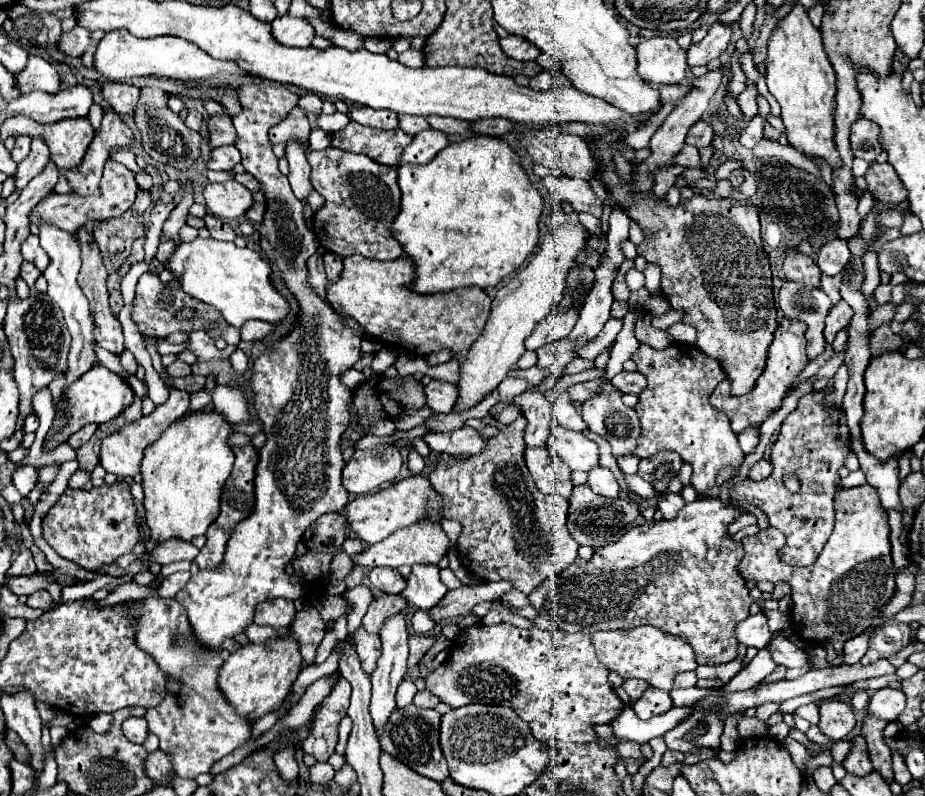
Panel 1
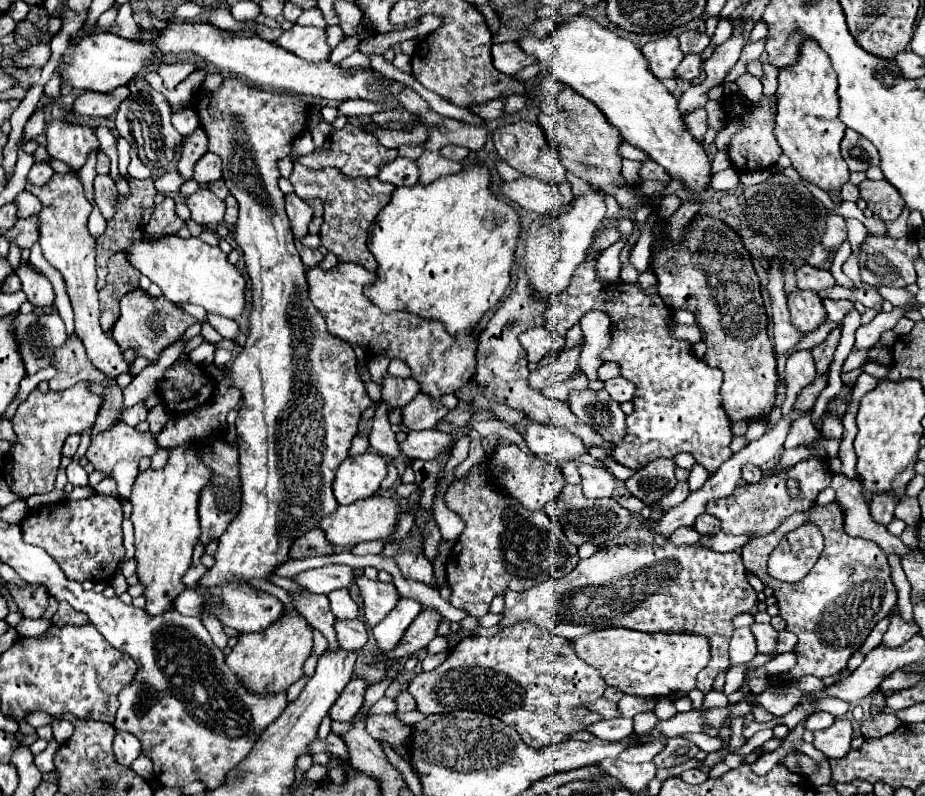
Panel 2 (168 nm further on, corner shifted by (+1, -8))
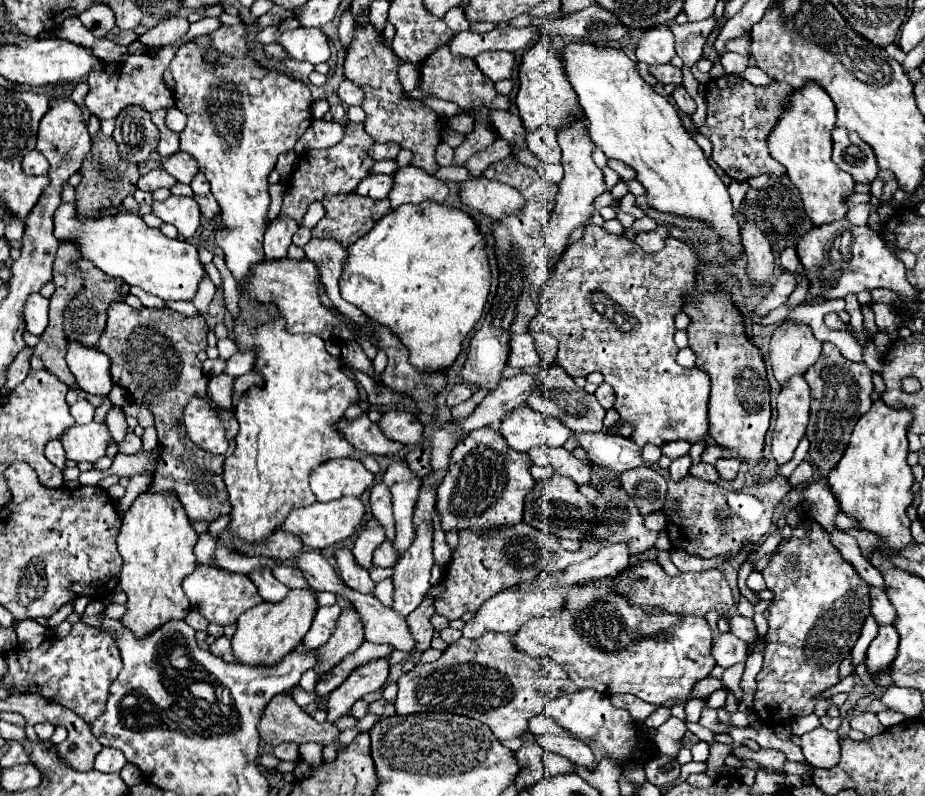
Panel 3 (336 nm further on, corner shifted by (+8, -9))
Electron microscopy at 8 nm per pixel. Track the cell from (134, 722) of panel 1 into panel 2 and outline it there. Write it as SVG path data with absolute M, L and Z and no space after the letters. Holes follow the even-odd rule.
M117 733L113 739L113 753L117 763L129 767L141 755L141 743L131 733Z

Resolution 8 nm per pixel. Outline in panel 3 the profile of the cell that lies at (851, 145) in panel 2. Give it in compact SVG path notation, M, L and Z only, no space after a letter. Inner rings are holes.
M834 128L832 132L834 152L832 160L834 164L848 172L856 182L870 184L878 174L878 164L872 148L862 142L854 132L844 128Z

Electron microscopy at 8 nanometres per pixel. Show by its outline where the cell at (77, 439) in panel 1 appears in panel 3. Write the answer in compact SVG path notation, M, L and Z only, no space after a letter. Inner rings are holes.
M50 440L48 444L46 444L46 458L54 464L54 466L58 466L58 468L64 468L64 460L66 460L66 454L64 454L64 446L62 446L62 442L60 440Z

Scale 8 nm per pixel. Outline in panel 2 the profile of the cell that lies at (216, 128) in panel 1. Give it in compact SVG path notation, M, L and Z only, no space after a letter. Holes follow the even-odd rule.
M199 127L191 135L183 137L183 147L177 161L177 169L183 175L183 179L193 177L193 167L203 153L207 153L207 137L205 137L205 131Z

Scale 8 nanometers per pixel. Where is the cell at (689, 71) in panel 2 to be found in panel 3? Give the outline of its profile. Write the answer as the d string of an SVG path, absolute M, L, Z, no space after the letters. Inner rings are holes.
M660 64L660 66L652 66L650 72L658 78L658 82L662 84L682 84L682 70L672 66L672 64Z

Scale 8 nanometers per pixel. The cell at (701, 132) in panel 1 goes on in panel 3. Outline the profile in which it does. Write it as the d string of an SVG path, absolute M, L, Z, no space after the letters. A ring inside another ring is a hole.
M684 86L676 88L676 92L672 96L674 96L674 102L676 102L678 110L682 110L686 116L692 116L696 112L696 102L692 100L692 96L686 92Z

